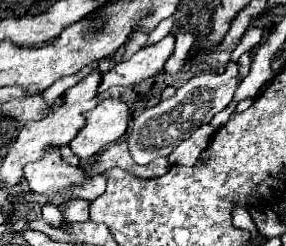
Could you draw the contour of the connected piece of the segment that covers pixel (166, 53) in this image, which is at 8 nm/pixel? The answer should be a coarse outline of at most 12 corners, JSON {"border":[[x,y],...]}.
{"border":[[176,37],[142,47],[104,75],[102,91],[162,71]]}

